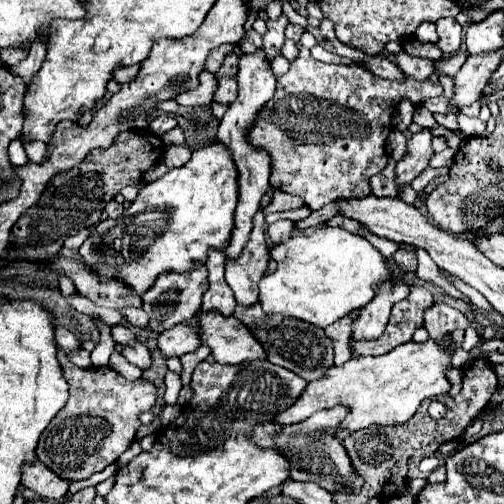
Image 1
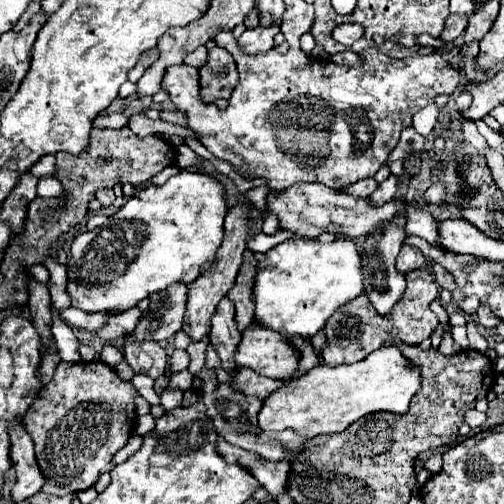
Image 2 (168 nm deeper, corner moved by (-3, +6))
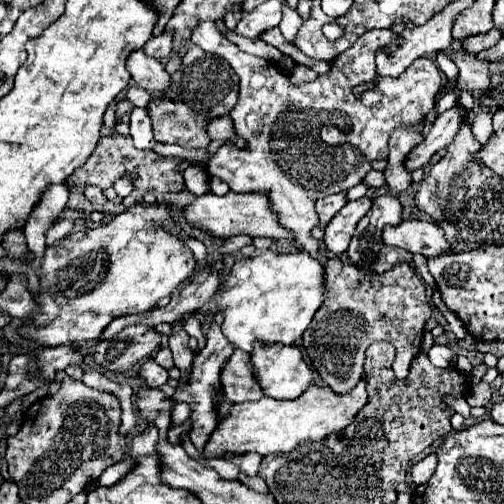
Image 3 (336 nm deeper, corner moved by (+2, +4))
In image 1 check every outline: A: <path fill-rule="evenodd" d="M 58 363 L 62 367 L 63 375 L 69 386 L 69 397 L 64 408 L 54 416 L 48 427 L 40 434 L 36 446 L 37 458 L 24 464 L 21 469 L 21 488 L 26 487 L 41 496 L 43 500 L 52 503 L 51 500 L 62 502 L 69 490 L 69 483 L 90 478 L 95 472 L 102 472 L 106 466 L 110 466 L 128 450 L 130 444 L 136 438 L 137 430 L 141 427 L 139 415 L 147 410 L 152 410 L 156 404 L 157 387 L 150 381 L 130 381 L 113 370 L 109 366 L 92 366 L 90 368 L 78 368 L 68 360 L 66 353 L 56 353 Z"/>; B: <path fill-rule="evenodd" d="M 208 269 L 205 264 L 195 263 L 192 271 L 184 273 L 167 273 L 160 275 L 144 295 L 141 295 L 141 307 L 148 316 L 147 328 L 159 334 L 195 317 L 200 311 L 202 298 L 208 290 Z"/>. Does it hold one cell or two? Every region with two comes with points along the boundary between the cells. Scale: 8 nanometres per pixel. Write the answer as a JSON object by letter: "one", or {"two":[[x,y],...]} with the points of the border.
{"A":{"two":[[37,458],[57,475],[69,482]]},"B":"one"}

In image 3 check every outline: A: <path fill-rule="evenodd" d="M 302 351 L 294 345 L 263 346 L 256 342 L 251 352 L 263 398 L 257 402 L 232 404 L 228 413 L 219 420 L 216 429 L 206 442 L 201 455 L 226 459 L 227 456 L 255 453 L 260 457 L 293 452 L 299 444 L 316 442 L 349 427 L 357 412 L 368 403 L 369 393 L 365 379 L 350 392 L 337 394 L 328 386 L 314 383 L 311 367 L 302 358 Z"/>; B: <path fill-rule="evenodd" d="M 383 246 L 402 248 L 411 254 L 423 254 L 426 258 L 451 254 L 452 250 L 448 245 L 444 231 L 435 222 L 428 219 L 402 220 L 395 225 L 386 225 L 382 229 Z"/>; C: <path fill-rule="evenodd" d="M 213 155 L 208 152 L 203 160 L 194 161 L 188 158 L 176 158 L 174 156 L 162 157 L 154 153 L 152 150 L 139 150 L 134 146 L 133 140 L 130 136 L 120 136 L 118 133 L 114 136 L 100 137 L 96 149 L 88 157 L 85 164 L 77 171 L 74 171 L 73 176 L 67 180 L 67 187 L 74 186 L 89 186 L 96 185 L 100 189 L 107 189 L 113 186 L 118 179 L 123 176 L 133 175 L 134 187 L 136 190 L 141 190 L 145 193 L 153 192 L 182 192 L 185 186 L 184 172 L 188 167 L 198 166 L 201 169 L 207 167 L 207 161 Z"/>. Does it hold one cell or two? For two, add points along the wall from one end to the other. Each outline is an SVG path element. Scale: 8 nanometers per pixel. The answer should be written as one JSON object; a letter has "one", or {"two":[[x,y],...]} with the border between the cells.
{"A":{"two":[[314,384],[312,383],[294,399],[275,399],[264,395]]},"B":"one","C":"one"}

